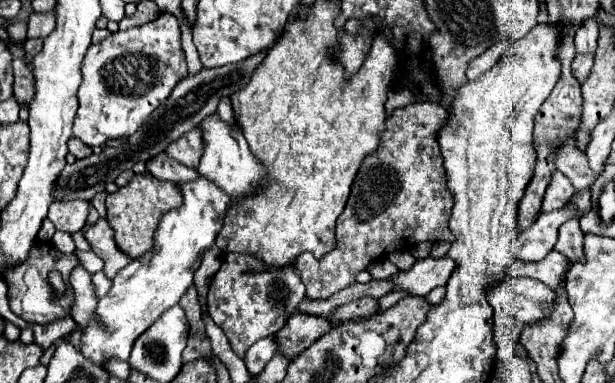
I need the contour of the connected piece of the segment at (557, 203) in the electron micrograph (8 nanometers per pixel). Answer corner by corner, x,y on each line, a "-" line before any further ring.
556,172
550,180
550,186
546,190
546,196
544,196
544,202
542,202
542,210
560,210
566,206
566,200
570,198
570,194
574,192
572,188
572,182
562,174
562,172

